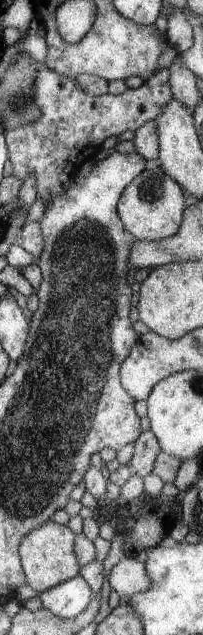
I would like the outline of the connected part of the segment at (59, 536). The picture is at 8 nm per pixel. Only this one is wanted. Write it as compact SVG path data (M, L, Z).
M50 520L36 530L29 532L21 540L19 555L25 574L25 582L36 592L44 592L79 574L80 566L74 552L76 535L67 525Z

